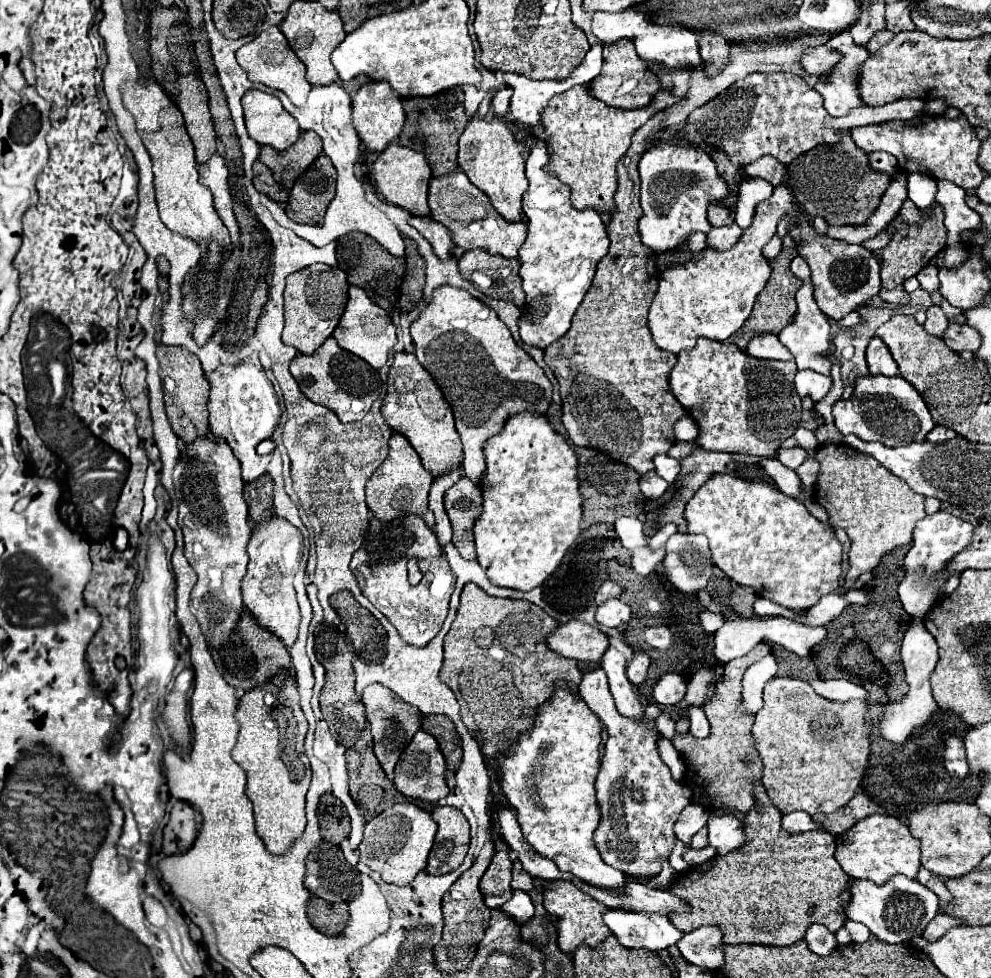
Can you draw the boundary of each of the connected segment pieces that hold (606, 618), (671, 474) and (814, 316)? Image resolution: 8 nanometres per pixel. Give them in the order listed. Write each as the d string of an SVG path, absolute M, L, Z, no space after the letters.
M614 598L614 600L606 600L604 604L598 606L596 622L606 628L618 628L618 626L624 626L630 620L630 616L632 616L630 606L620 602L618 598Z
M668 454L656 456L656 458L654 458L654 464L656 464L656 474L662 476L668 484L674 484L676 478L678 478L678 474L680 474L680 470L682 470L680 460L670 458Z
M804 282L802 288L796 294L796 314L792 318L792 322L788 326L784 326L784 330L779 333L778 338L784 346L786 346L794 357L798 370L810 369L820 374L828 374L830 376L830 360L828 360L828 352L832 348L830 342L831 326L828 324L826 314L818 308L816 300L814 300L814 288L812 282Z

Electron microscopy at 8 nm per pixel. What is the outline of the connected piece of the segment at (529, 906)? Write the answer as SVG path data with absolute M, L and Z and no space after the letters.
M514 890L514 896L502 906L502 910L508 912L518 924L524 924L534 916L532 898L528 896L528 892L522 892L522 890Z

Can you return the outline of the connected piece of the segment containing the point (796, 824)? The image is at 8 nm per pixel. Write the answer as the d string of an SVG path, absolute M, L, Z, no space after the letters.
M790 812L784 816L782 820L782 826L788 830L788 832L802 832L802 830L822 830L820 824L816 824L812 820L810 814L806 812Z

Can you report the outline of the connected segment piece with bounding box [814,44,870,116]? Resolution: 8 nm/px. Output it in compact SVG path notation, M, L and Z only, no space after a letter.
M852 44L842 52L844 52L844 58L830 74L830 80L816 82L814 86L822 94L824 108L828 110L830 116L844 116L848 114L848 110L864 104L856 88L856 76L858 76L860 64L870 56L870 52L866 46L860 46L860 44Z

